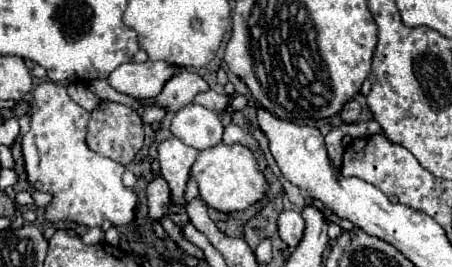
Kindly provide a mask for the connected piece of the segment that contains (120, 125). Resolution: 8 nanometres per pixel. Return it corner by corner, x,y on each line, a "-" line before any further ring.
106,101
96,111
92,111
90,123
88,123
88,135
86,135
86,143
88,147
92,147
92,151
104,157
110,157
122,165
128,165
134,161
138,149
142,147
142,141
144,141
142,119
132,107

